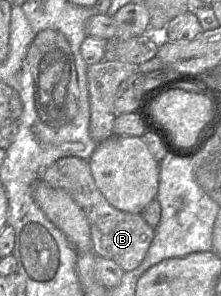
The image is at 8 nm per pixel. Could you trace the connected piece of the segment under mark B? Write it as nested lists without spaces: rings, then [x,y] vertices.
[[[73,156],[60,158],[43,171],[41,179],[64,190],[82,209],[90,225],[93,252],[97,256],[113,260],[124,271],[139,267],[153,242],[155,228],[141,214],[120,211],[110,205],[97,188],[87,160]]]

